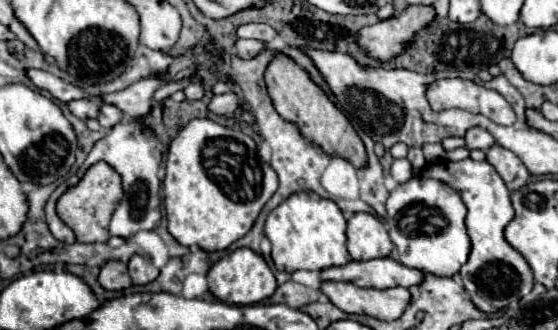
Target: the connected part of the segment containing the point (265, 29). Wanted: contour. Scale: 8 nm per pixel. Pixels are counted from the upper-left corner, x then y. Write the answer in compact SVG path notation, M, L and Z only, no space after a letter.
M244 24L242 28L238 28L238 36L240 38L254 38L260 42L270 42L272 38L276 38L276 30L270 28L268 24Z

